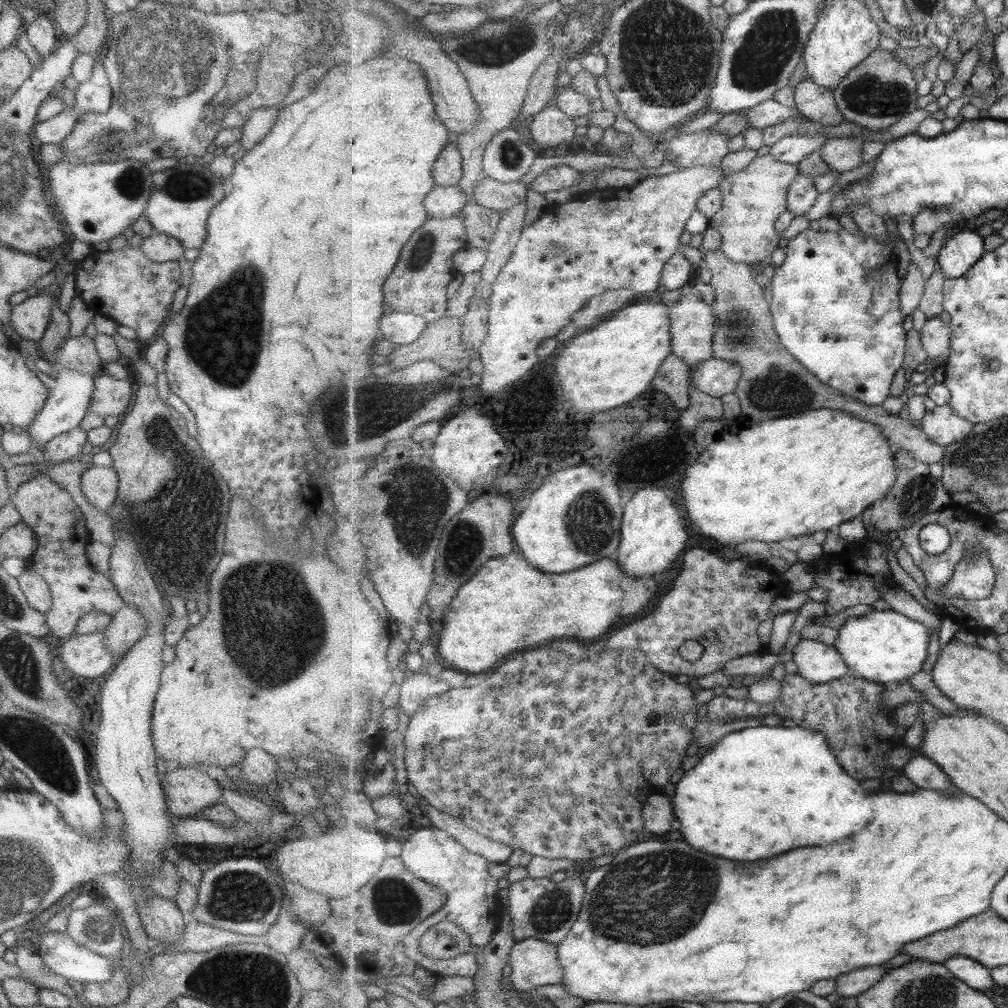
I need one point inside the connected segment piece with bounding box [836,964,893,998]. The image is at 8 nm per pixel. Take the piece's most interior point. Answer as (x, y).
(854, 984)

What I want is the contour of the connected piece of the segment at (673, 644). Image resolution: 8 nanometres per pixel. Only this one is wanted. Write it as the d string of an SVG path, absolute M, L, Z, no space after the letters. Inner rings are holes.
M696 548L696 550L688 552L684 560L686 562L684 562L682 576L677 577L673 588L661 599L659 606L647 617L626 625L622 630L615 630L605 648L644 650L650 661L660 671L672 673L675 676L686 674L696 678L724 670L726 664L734 658L765 651L766 646L760 638L760 626L768 620L769 610L772 610L772 606L776 606L776 602L780 602L780 598L784 598L784 594L788 594L788 585L780 583L776 586L776 581L780 581L778 576L771 575L760 568L754 568L751 561L748 563L738 560L738 562L722 563L720 558L716 558L712 552L708 552L704 548ZM706 632L716 632L720 636L720 641L718 643L710 641L706 637ZM688 640L700 641L706 647L704 656L696 662L684 660L684 656L682 656L682 645Z

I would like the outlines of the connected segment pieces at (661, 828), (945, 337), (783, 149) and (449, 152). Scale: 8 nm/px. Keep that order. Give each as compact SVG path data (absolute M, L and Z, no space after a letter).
M663 794L652 796L650 802L644 804L644 817L646 829L655 834L674 830L674 824L678 820L673 799Z
M937 317L929 320L921 330L922 342L932 359L942 360L940 366L946 368L952 356L952 325Z
M826 133L788 135L772 147L770 154L779 161L799 165L807 156L819 152L830 139Z
M448 143L435 164L435 179L438 185L460 185L465 175L465 158L459 143Z

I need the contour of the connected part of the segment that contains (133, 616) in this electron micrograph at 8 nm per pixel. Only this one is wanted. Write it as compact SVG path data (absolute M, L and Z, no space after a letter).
M128 603L116 611L112 622L103 631L104 643L114 653L114 662L118 663L118 657L122 658L146 634L148 620Z

